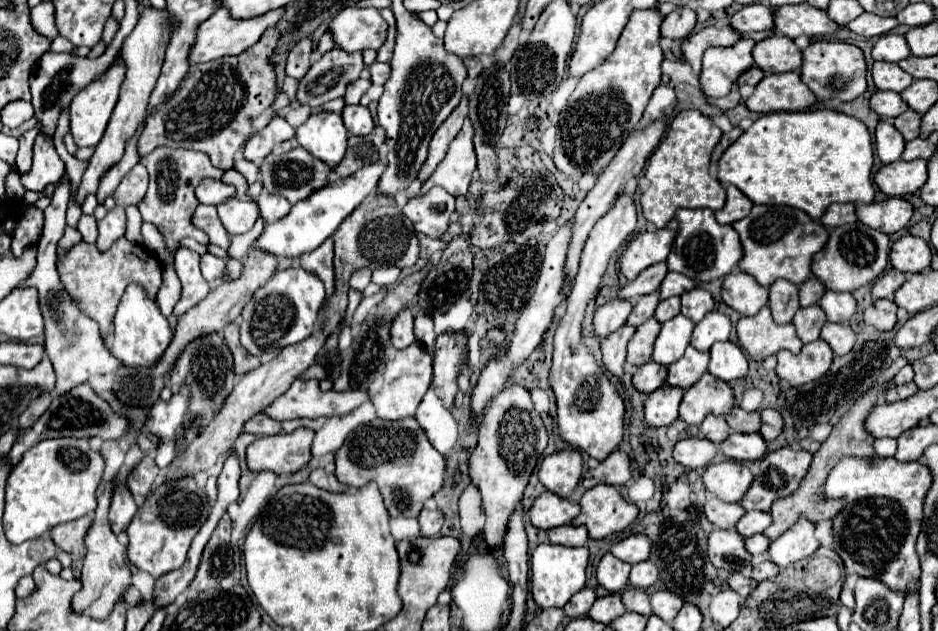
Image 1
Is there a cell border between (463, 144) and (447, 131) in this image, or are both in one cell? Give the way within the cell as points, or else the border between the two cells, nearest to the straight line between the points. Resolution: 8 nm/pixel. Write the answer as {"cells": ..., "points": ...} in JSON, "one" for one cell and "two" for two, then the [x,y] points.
{"cells":"two","points":[[423,184],[433,175],[441,160],[445,158],[451,142],[459,135],[467,118]]}

